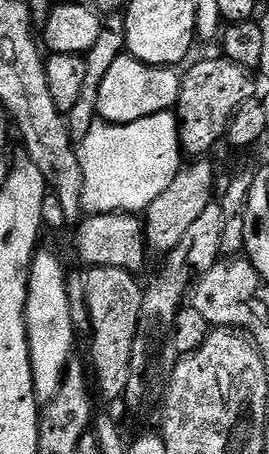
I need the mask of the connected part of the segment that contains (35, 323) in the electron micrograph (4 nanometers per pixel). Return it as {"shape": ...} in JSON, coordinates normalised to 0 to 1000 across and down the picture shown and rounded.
{"shape":[[[138,546],[134,564],[119,570],[97,667],[112,817],[126,826],[126,870],[149,888],[186,885],[201,870],[216,870],[238,841],[238,824],[271,793],[268,758],[279,756],[290,733],[290,718],[260,694],[253,601],[234,579],[186,551],[164,546]]]}

